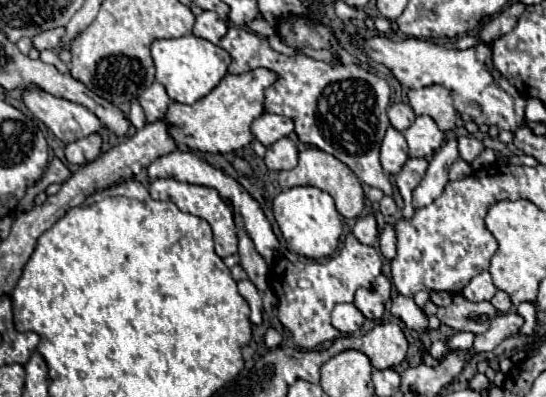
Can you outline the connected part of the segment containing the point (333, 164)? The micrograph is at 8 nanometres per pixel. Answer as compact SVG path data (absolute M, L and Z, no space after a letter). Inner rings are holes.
M305 148L299 154L299 164L293 170L283 170L279 172L279 186L281 188L295 188L295 186L315 186L319 190L325 190L333 196L337 212L343 218L359 218L359 214L363 212L363 188L361 182L357 180L357 176L351 172L349 166L345 166L341 160L337 160L331 154L325 154L323 150L317 148Z

